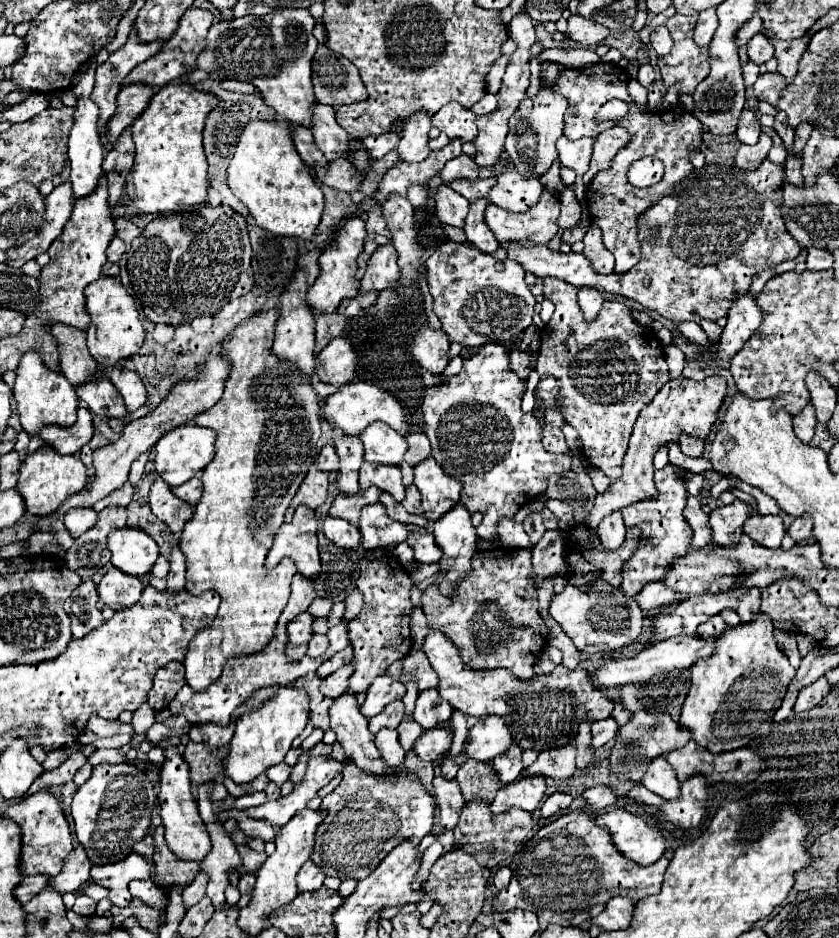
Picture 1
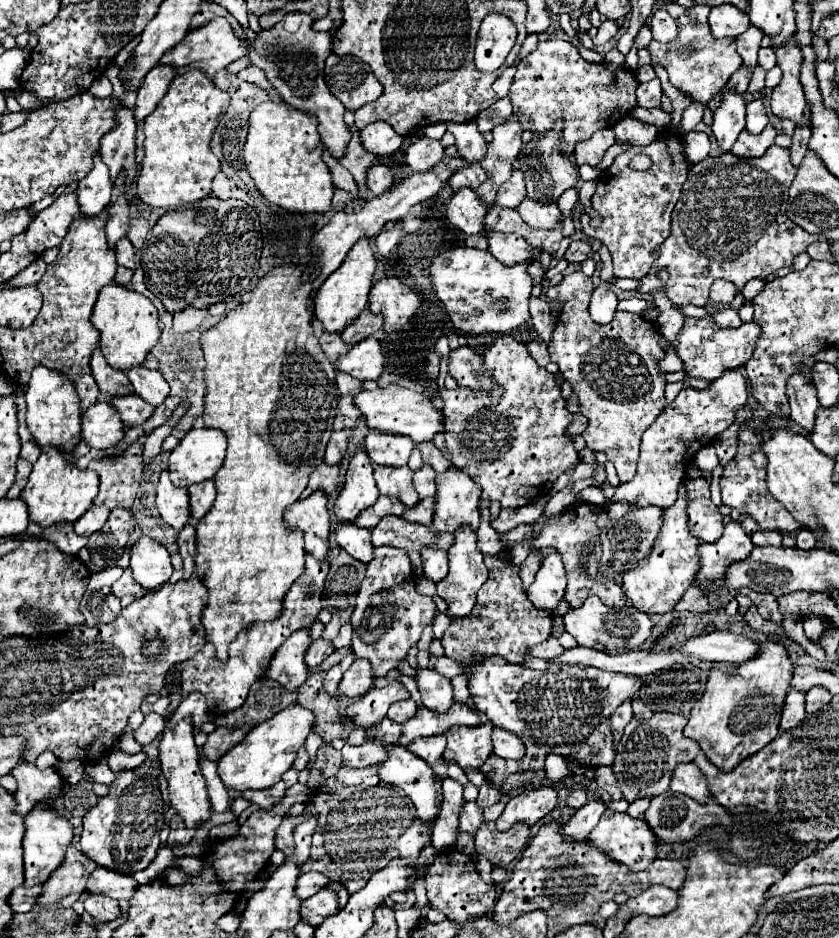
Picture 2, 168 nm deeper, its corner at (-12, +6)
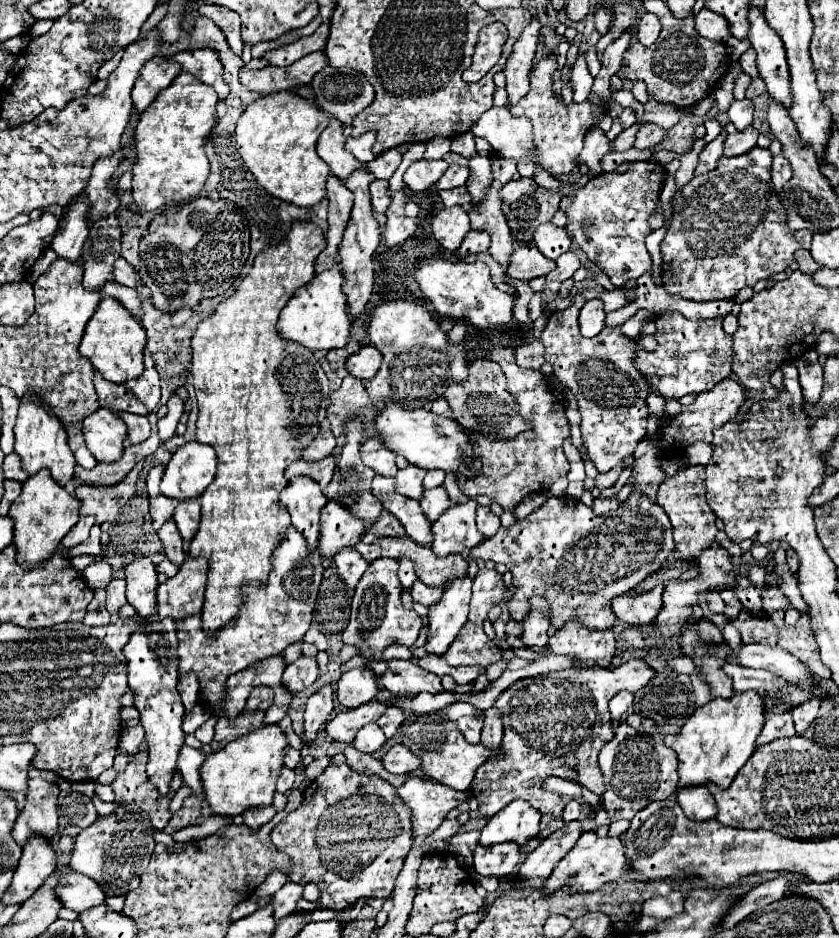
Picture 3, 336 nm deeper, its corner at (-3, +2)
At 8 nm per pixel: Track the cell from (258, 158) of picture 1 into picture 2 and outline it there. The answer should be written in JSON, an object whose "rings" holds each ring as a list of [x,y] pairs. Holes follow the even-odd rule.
{"rings":[[[260,103],[250,113],[250,131],[244,145],[244,163],[248,169],[248,175],[254,179],[258,191],[272,203],[282,207],[290,213],[326,213],[330,211],[332,195],[334,195],[334,183],[330,177],[330,171],[326,163],[322,161],[324,145],[320,141],[320,135],[316,131],[318,121],[308,113],[298,113],[298,109],[286,105],[286,103]]]}

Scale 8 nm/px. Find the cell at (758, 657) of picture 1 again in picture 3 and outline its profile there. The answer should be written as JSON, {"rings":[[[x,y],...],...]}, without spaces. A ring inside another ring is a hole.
{"rings":[[[747,691],[747,693],[737,693],[733,699],[713,699],[709,701],[705,707],[699,707],[681,727],[681,731],[677,735],[667,735],[665,743],[677,753],[679,759],[679,787],[699,787],[699,785],[707,785],[707,783],[715,783],[721,789],[727,789],[731,785],[731,781],[735,779],[737,771],[747,763],[747,759],[753,755],[755,751],[755,739],[759,737],[761,729],[765,723],[765,709],[763,709],[763,701],[761,695],[755,691]]]}

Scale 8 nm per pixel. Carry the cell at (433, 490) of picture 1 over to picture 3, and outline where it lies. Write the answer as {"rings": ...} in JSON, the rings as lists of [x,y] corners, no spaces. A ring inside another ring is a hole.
{"rings":[[[475,499],[463,505],[451,505],[435,523],[433,523],[433,545],[431,549],[439,555],[465,553],[473,545],[483,541],[477,525],[475,525]]]}

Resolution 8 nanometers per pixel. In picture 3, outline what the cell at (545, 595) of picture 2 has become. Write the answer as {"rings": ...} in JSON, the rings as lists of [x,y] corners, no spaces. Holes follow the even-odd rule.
{"rings":[[[533,597],[531,599],[531,613],[523,619],[525,631],[521,635],[521,641],[525,647],[535,649],[537,653],[543,653],[549,641],[547,629],[549,629],[549,617],[547,617],[547,599]]]}

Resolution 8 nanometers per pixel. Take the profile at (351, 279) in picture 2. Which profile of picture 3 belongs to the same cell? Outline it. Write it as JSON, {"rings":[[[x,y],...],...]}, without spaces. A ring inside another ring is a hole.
{"rings":[[[341,265],[323,271],[313,277],[313,281],[291,297],[291,301],[281,311],[281,317],[277,321],[277,333],[283,339],[295,341],[303,345],[305,349],[315,351],[329,351],[345,347],[349,341],[349,329],[351,329],[351,315],[347,309],[347,299],[343,293],[343,273]]]}

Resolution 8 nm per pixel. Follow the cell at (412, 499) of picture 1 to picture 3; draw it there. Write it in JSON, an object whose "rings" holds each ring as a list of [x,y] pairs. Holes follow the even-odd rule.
{"rings":[[[407,465],[405,469],[401,469],[397,475],[395,475],[395,487],[397,487],[397,493],[405,495],[405,497],[411,497],[411,499],[421,499],[423,497],[423,477],[425,477],[425,469],[419,469],[415,465]]]}

